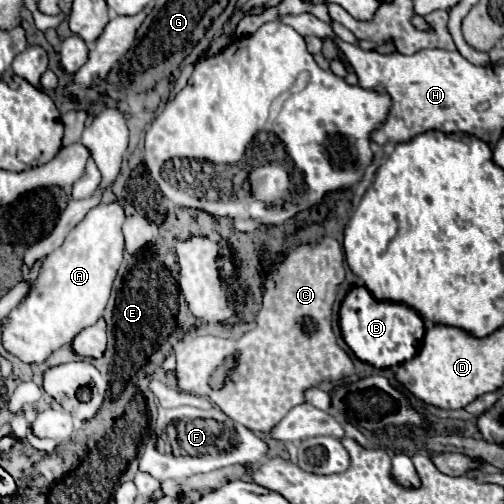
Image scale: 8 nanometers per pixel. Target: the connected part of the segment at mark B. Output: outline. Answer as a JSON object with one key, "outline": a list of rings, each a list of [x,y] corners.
{"outline":[[[354,286],[344,296],[338,312],[338,326],[344,342],[352,348],[356,358],[376,368],[390,368],[410,360],[420,350],[424,338],[424,324],[416,310],[404,304],[378,302],[364,286]]]}

